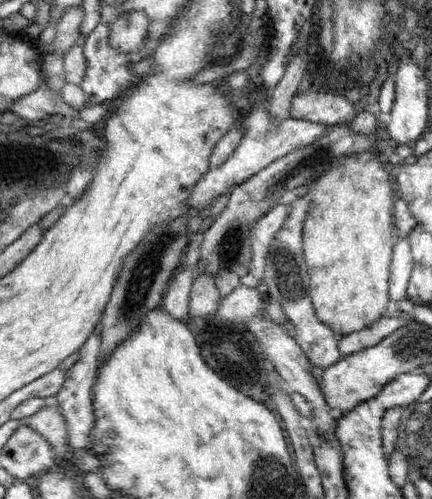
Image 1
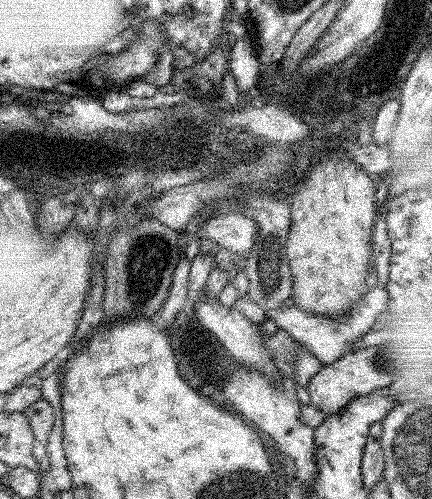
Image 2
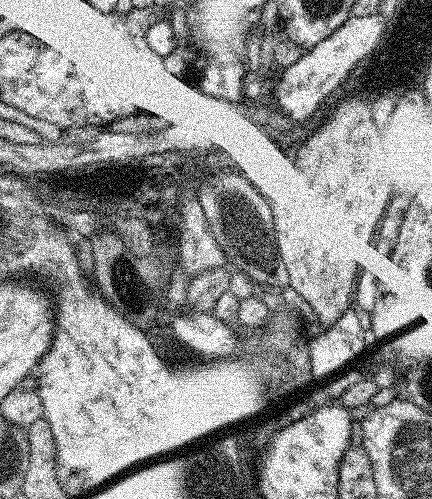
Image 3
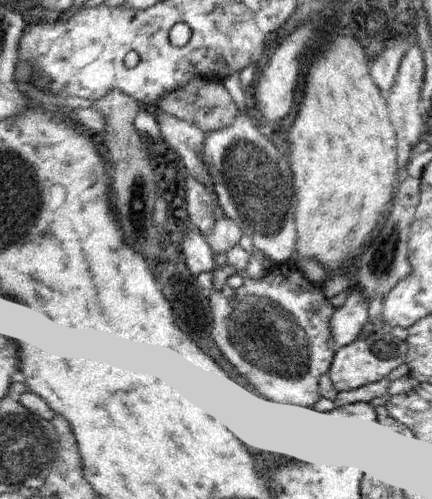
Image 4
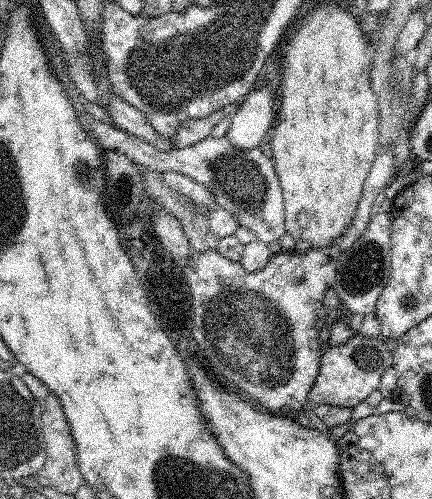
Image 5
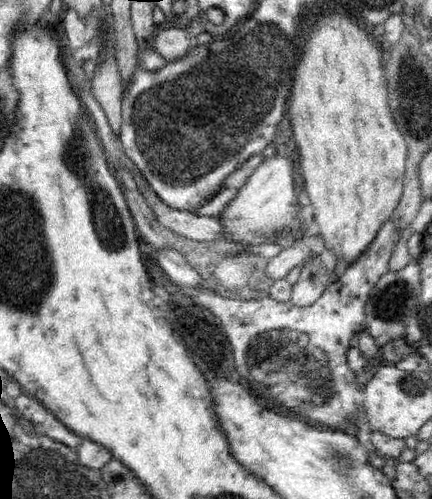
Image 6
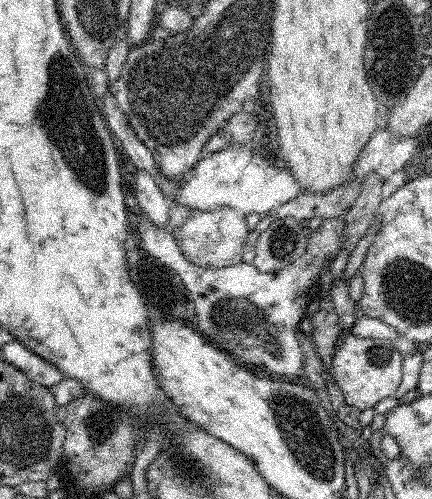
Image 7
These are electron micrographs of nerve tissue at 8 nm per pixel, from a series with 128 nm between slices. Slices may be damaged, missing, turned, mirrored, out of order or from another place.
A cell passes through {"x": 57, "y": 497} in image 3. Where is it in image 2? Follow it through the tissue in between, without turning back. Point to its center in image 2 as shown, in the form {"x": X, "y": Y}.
{"x": 40, "y": 413}

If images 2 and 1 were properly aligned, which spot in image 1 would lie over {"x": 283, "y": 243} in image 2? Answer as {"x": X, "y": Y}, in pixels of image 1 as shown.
{"x": 294, "y": 233}

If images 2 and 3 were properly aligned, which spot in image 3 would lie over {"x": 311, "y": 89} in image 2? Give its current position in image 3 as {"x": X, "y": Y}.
{"x": 329, "y": 92}

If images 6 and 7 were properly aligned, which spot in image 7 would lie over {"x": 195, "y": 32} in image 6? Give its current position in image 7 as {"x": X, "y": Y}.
{"x": 189, "y": 1}

